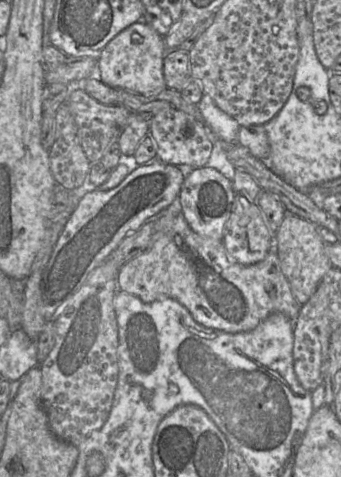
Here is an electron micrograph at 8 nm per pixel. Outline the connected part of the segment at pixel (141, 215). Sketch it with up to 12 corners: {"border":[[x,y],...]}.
{"border":[[157,159],[87,191],[42,273],[53,320],[128,234],[178,201],[186,170]]}

